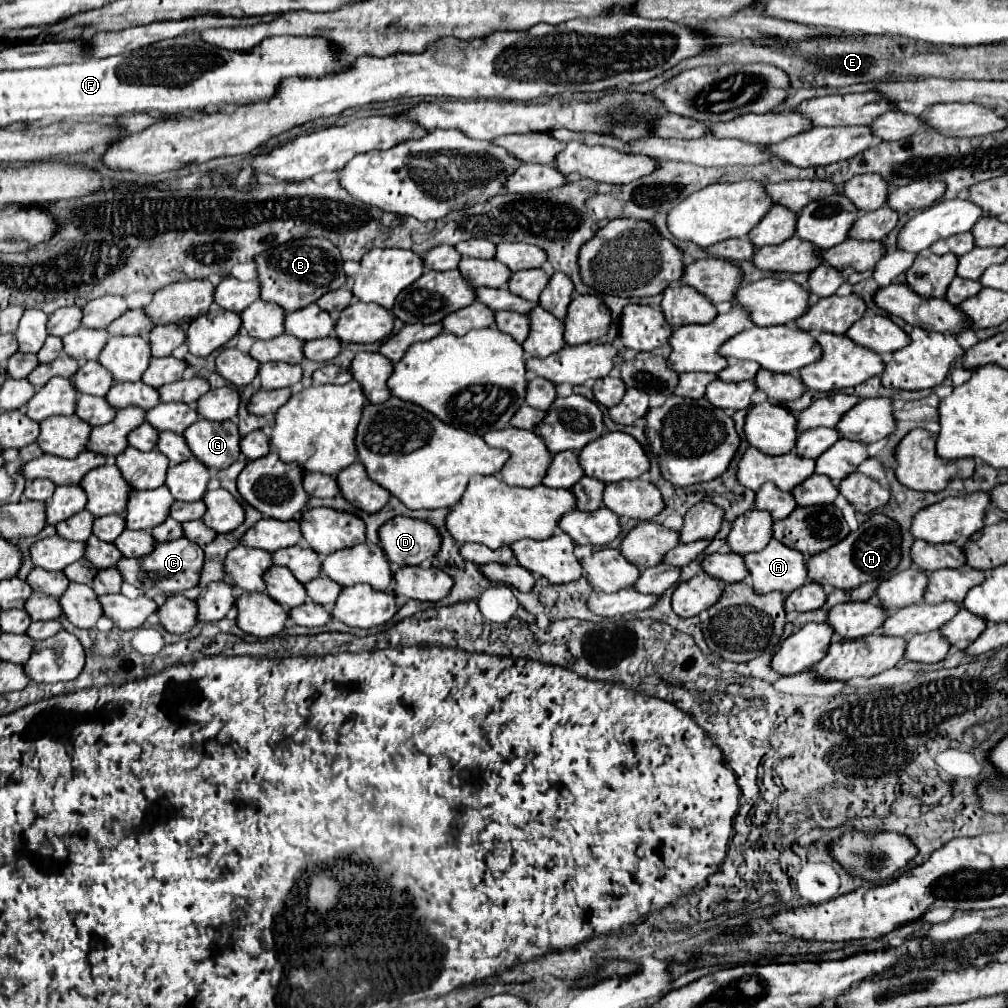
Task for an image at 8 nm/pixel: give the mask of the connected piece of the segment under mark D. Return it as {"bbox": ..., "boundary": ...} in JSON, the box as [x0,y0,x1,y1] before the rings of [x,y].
{"bbox":[379,517,441,565],"boundary":[[[393,517],[379,529],[381,547],[391,565],[419,565],[437,555],[441,535],[435,525],[411,517]]]}

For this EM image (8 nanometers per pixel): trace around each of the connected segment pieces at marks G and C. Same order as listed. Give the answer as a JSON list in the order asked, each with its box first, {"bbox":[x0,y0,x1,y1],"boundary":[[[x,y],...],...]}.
[{"bbox":[183,419,241,469],"boundary":[[[199,419],[189,429],[185,429],[183,437],[193,455],[209,469],[225,469],[241,455],[241,435],[233,421],[211,423],[209,419]]]},{"bbox":[117,537,203,593],"boundary":[[[187,537],[167,543],[155,543],[155,551],[151,555],[145,555],[141,559],[123,559],[117,565],[127,583],[139,587],[141,591],[155,587],[161,589],[163,593],[183,593],[185,589],[195,587],[201,577],[201,567],[203,567],[203,551],[197,543],[189,541]]]}]

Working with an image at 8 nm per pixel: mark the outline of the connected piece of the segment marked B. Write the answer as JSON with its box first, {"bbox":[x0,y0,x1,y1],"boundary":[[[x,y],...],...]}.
{"bbox":[257,239,345,311],"boundary":[[[295,239],[257,255],[257,271],[261,283],[261,299],[281,305],[285,311],[297,311],[315,303],[321,295],[345,285],[343,259],[329,239]]]}

